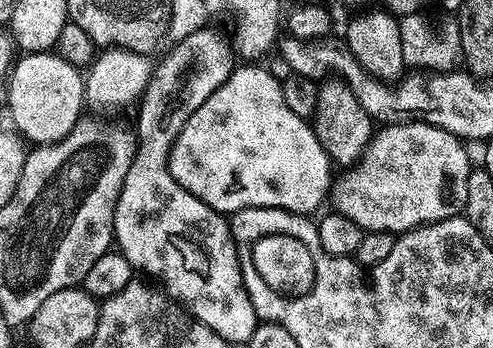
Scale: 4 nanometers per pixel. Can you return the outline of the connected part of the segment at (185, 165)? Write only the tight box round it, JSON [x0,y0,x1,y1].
[167,65,333,216]

